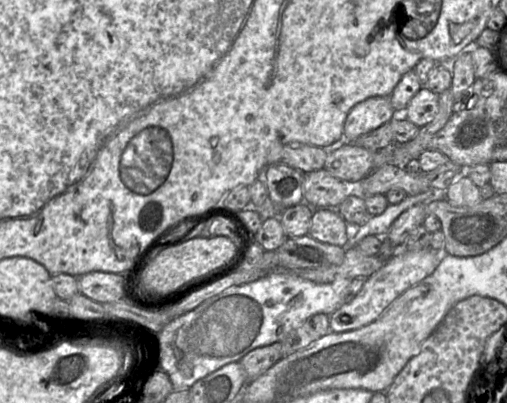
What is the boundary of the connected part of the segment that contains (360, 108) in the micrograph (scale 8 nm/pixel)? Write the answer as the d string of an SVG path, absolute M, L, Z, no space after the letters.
M390 96L367 98L354 105L344 122L344 142L355 142L358 137L381 125L390 122L396 116Z

